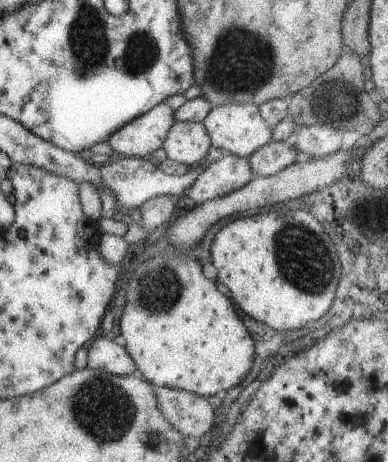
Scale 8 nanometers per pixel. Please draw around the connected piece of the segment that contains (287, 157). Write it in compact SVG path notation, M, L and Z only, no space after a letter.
M272 140L258 148L247 159L252 172L261 177L268 177L290 164L299 162L302 156L293 145Z

